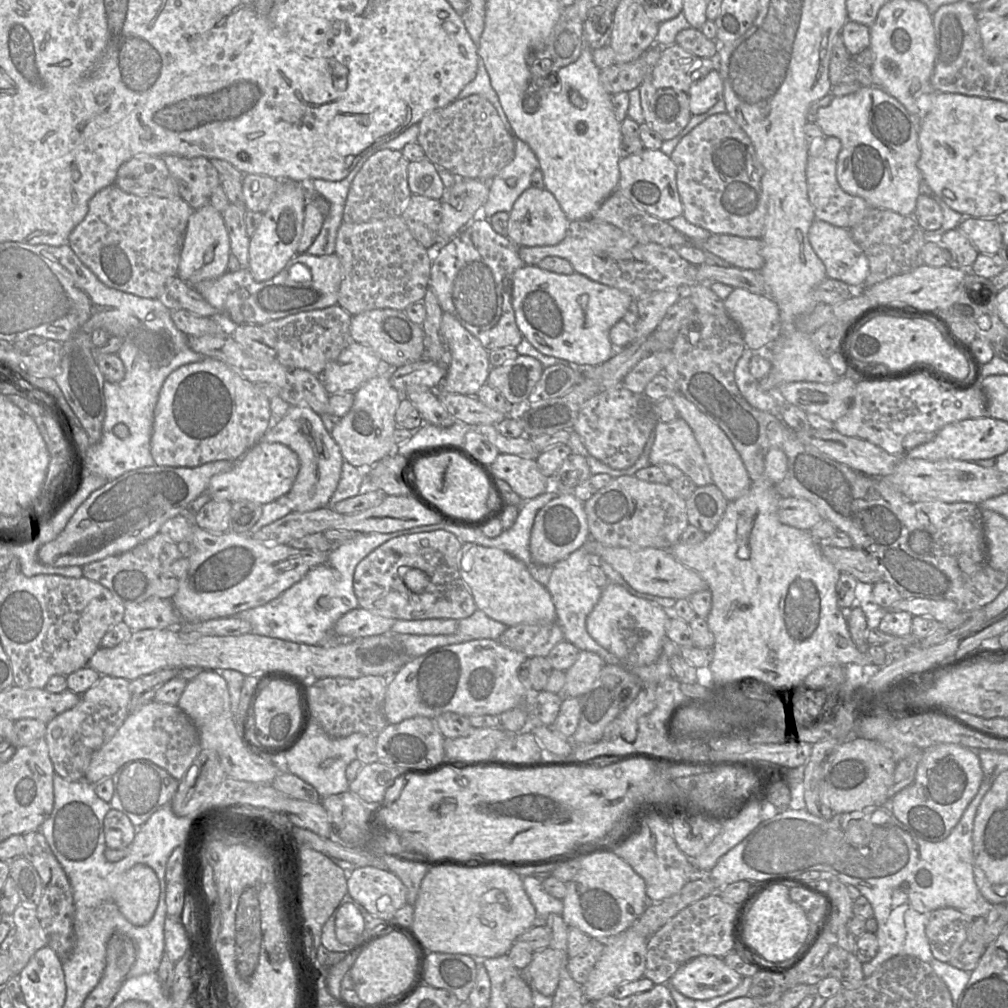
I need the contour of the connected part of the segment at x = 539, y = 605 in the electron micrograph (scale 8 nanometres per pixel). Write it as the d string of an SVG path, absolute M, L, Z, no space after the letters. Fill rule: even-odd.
M464 543L458 559L458 571L469 589L477 609L506 626L552 624L557 614L547 588L537 582L523 562L494 547Z

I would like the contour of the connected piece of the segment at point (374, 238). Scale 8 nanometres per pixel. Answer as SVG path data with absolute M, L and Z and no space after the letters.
M401 217L381 219L366 223L341 223L334 252L342 267L342 281L338 293L338 305L351 316L374 310L406 310L408 306L423 301L430 282L434 252L424 248L410 233Z

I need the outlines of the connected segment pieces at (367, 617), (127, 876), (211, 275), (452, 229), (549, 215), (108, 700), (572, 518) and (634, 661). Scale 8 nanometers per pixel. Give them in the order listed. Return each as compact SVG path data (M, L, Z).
M356 608L347 612L335 623L333 634L345 641L388 634L395 621L397 620Z
M136 864L116 878L114 901L124 917L133 925L150 922L160 897L160 883L155 871Z
M211 204L205 205L189 217L177 276L191 287L218 278L228 271L230 253L230 239L222 214Z
M454 175L455 184L446 188L439 200L442 219L438 228L438 246L448 243L467 226L485 205L491 180L465 178Z
M530 186L518 197L509 213L507 237L519 247L553 246L565 238L569 223L551 192Z
M101 675L73 708L47 723L44 738L55 773L68 781L84 780L93 753L116 733L129 714L130 682L120 677Z
M572 493L558 494L536 514L530 535L530 555L537 565L553 566L580 548L588 539L589 528L584 503Z
M608 582L601 596L586 618L588 634L624 665L648 666L657 661L666 638L671 612L646 599L631 595L624 587Z

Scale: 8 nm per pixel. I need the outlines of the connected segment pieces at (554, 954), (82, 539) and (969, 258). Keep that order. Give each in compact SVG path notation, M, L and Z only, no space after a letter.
M548 946L534 951L530 964L520 971L531 989L553 997L558 987L561 967L567 961L567 954Z
M214 461L197 467L155 465L109 480L90 494L55 540L38 550L38 559L53 567L82 567L132 550L159 533L168 519L186 514L191 502L207 492L210 479L230 470L236 462Z
M958 228L945 232L938 241L951 252L952 258L948 264L951 267L970 269L979 255L972 242Z

